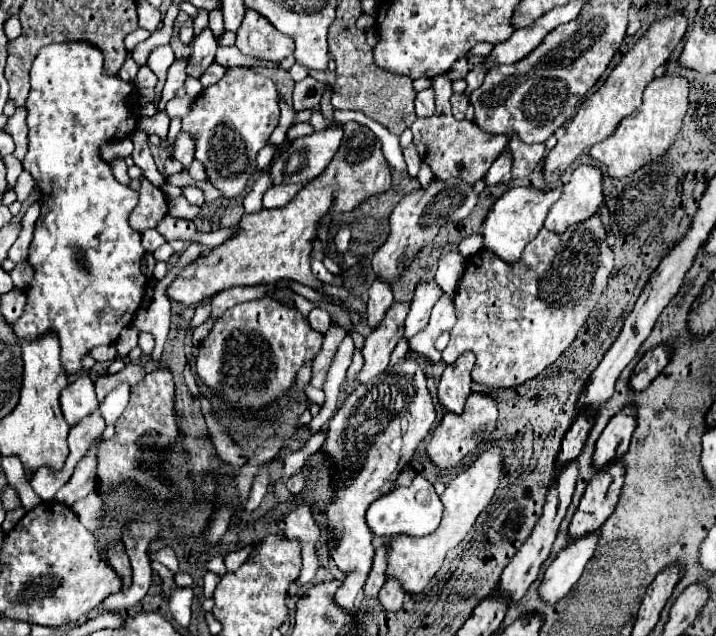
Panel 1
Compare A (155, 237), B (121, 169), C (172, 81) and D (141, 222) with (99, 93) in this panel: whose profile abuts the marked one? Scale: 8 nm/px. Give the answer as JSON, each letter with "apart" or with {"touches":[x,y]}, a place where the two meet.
{"A":{"touches":[142,243]},"B":{"touches":[115,177]},"C":"apart","D":{"touches":[130,215]}}

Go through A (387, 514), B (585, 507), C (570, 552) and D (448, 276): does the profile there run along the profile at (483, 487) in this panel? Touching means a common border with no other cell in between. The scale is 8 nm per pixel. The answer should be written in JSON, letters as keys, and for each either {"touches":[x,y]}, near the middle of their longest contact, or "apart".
{"A":{"touches":[429,532]},"B":"apart","C":"apart","D":"apart"}

